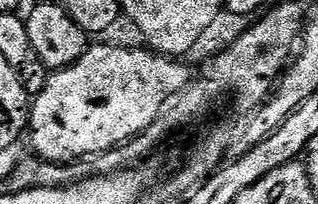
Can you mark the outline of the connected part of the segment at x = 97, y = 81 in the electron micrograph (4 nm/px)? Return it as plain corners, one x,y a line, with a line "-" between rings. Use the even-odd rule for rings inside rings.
110,41
99,42
103,43
97,44
96,47
95,44
88,46
86,53
73,65
52,70
50,74
48,74
47,84
41,89
39,95
34,96
33,102
30,104
29,139
31,135
31,143
35,146
35,149
33,149
34,154
42,160
53,163
65,163
71,162
75,158
85,157
87,154
95,154
98,157
102,156
104,154
103,151
109,150
110,147
120,146
119,148
122,148
124,145
130,143
132,139
142,135
144,131
148,131
148,129
155,124
156,119
163,114
168,104
170,104
180,93
186,92
183,90
186,89
187,82
191,79
191,71
183,64
183,61
180,61
178,58
158,54
143,45
120,46

